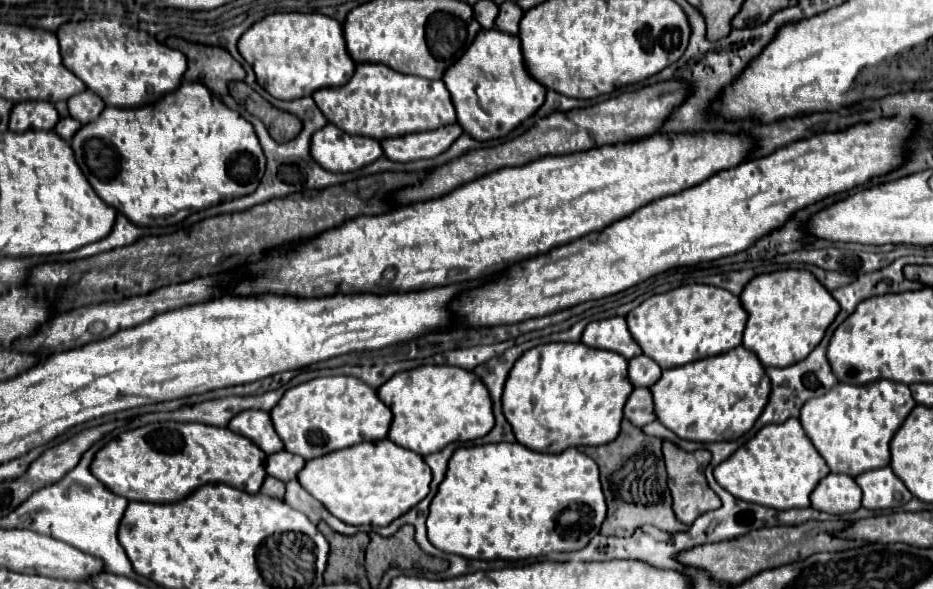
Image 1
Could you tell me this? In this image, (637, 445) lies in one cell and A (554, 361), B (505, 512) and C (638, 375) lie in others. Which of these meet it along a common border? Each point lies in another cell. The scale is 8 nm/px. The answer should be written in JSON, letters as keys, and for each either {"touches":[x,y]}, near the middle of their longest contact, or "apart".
{"A":{"touches":[604,443]},"B":{"touches":[599,482]},"C":"apart"}

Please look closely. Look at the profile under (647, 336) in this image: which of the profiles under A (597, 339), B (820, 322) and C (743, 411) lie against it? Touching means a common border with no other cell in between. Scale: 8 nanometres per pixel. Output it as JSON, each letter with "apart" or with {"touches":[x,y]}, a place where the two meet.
{"A":{"touches":[632,336]},"B":{"touches":[746,318]},"C":{"touches":[701,359]}}

